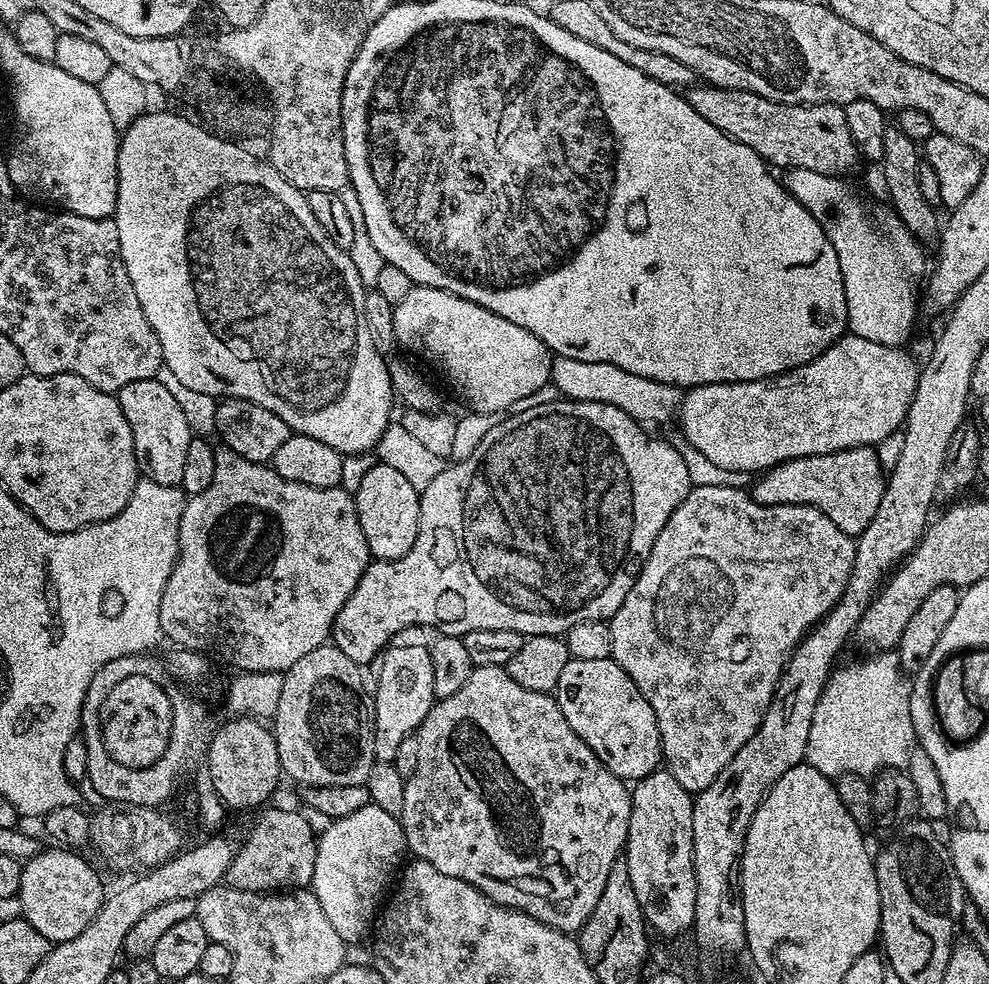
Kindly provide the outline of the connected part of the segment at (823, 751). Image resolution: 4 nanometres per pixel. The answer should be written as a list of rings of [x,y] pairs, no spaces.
[[[892,650],[869,657],[853,664],[841,663],[828,677],[818,706],[814,706],[806,763],[823,776],[835,778],[849,772],[871,777],[881,769],[903,769],[913,750],[910,684],[900,668],[900,659]]]

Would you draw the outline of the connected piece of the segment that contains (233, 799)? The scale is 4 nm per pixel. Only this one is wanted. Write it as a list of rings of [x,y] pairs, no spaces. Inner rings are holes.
[[[248,714],[228,720],[220,729],[211,733],[206,753],[206,776],[213,782],[217,798],[225,809],[256,808],[267,805],[276,783],[282,780],[276,737],[267,723]]]

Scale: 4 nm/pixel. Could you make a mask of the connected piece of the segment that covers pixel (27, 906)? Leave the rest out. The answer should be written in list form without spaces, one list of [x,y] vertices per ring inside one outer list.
[[[48,846],[22,864],[22,886],[18,903],[24,911],[21,912],[23,919],[28,920],[30,926],[34,926],[34,930],[38,930],[38,934],[42,934],[42,938],[46,938],[53,945],[66,942],[70,938],[78,938],[78,934],[82,934],[82,930],[90,926],[94,914],[98,914],[106,899],[106,887],[104,888],[103,882],[100,881],[99,874],[80,855],[81,853],[76,850]]]

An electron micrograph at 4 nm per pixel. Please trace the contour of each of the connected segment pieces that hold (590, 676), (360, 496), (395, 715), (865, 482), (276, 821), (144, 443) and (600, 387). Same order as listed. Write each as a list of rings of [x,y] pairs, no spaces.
[[[586,658],[585,660],[569,659],[566,670],[562,670],[558,678],[558,686],[554,693],[562,714],[566,714],[566,722],[570,722],[570,730],[594,750],[594,754],[616,776],[625,782],[635,782],[644,776],[649,776],[657,771],[662,764],[660,750],[660,731],[658,730],[658,718],[654,718],[654,710],[650,702],[634,686],[630,674],[622,670],[616,661],[609,658]]]
[[[381,462],[364,472],[360,485],[354,488],[358,522],[362,522],[362,534],[366,534],[369,553],[378,560],[401,560],[410,554],[414,538],[420,529],[420,493],[410,486],[401,471]]]
[[[396,642],[391,645],[379,657],[380,673],[376,676],[376,688],[374,684],[374,695],[372,705],[374,706],[374,754],[377,760],[395,761],[398,754],[398,745],[407,736],[413,735],[419,729],[420,723],[430,714],[432,705],[436,703],[434,694],[434,666],[430,662],[430,648],[425,644],[400,644]]]
[[[869,446],[787,460],[775,464],[757,480],[760,481],[751,485],[750,494],[759,504],[809,504],[822,510],[822,514],[826,514],[826,518],[830,518],[838,530],[858,538],[862,530],[870,526],[878,505],[882,503],[886,469],[880,465],[875,447]]]
[[[282,808],[263,809],[244,844],[240,844],[225,876],[229,888],[262,892],[307,887],[313,878],[317,835],[301,811]]]
[[[154,378],[122,386],[118,399],[122,414],[126,414],[126,422],[130,422],[130,434],[134,434],[136,462],[143,479],[166,490],[175,489],[182,482],[186,450],[194,438],[193,430],[186,422],[186,414],[182,414],[182,406],[178,406],[174,394]]]
[[[556,356],[552,361],[550,382],[561,397],[582,402],[606,402],[610,406],[624,408],[635,420],[652,424],[664,424],[677,415],[682,392],[677,385],[654,382],[654,378],[641,378],[630,374],[622,366],[610,366],[610,362],[578,362],[578,358]]]

